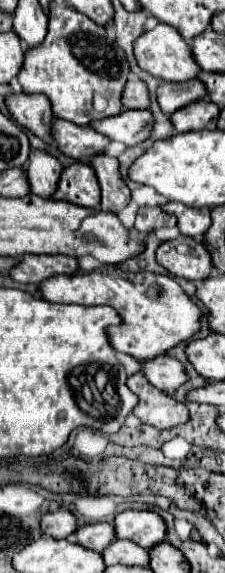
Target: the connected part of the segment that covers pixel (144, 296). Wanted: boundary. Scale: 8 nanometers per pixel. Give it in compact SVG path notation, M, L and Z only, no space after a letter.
M102 271L58 275L40 285L42 297L50 303L76 303L76 305L110 305L124 319L124 325L110 327L112 347L138 361L152 361L168 353L182 341L190 341L200 331L202 309L184 293L184 289L170 275L150 271L118 271L116 277Z

